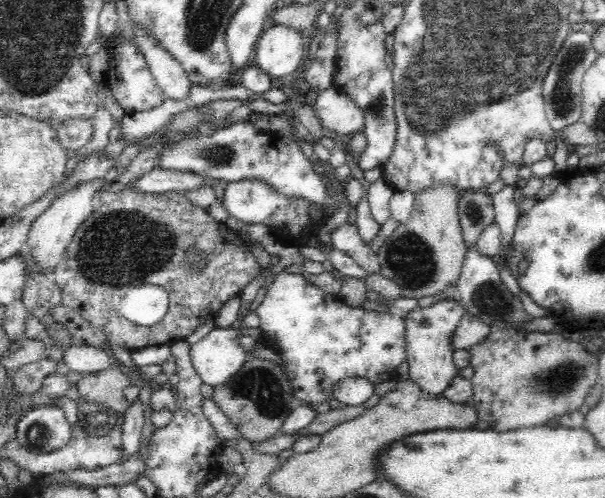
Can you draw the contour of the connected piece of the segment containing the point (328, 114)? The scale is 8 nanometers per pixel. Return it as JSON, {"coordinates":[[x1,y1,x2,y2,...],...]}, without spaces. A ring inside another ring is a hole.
{"coordinates":[[336,87,321,90,313,109,320,125,333,137,337,134,343,136,356,133,365,125,364,112,357,102]]}

